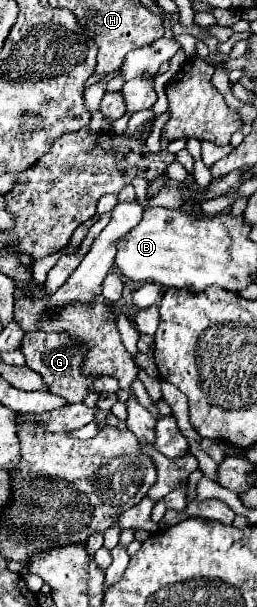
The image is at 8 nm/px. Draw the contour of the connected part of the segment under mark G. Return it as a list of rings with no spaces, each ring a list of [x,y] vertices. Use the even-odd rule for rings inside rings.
[[[29,332],[25,333],[25,338],[21,342],[21,351],[25,356],[25,366],[41,374],[43,384],[51,394],[57,394],[67,400],[67,404],[77,404],[83,402],[85,396],[91,392],[93,382],[99,376],[83,376],[81,366],[85,360],[85,354],[91,346],[75,340],[67,332]]]

